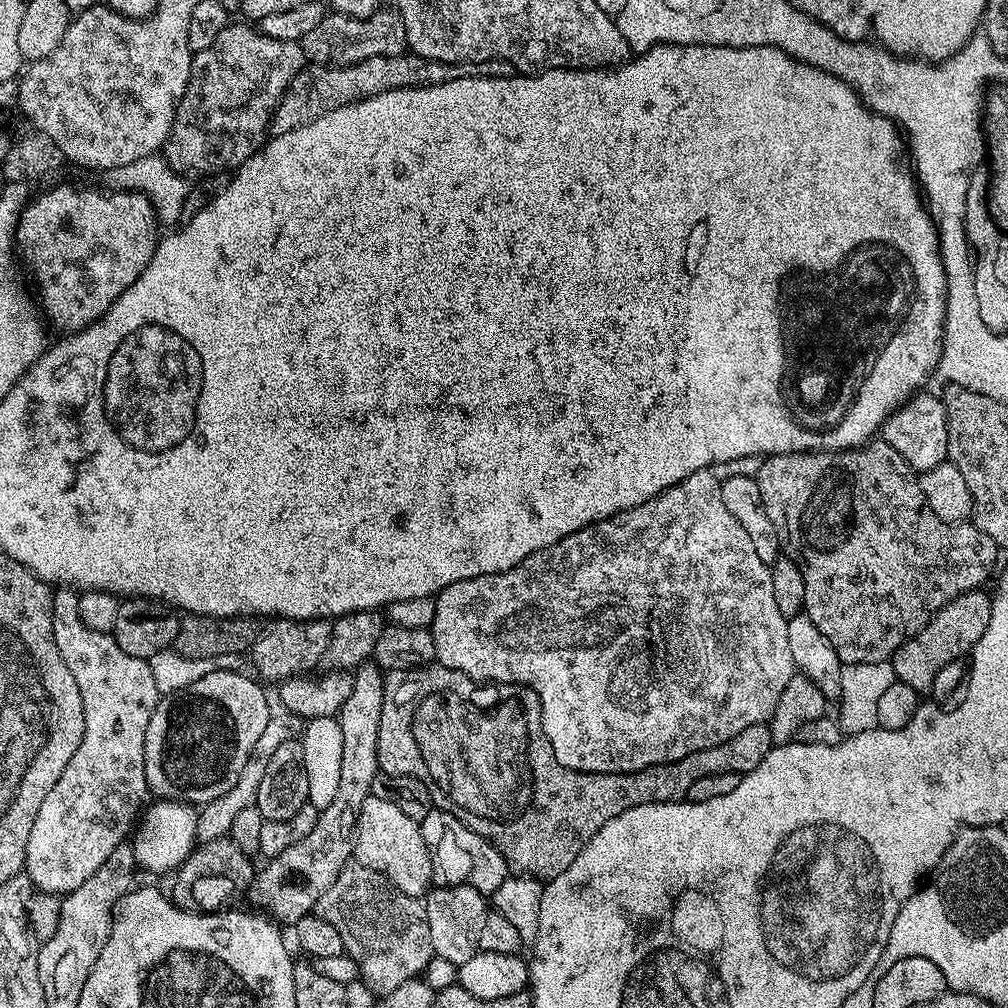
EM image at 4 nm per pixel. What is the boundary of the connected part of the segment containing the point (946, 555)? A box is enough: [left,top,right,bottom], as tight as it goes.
[755,438,997,665]

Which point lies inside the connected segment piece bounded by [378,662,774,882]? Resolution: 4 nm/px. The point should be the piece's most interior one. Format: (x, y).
(480, 748)

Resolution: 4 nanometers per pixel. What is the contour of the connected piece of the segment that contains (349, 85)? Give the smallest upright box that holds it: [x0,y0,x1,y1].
[270,54,513,130]

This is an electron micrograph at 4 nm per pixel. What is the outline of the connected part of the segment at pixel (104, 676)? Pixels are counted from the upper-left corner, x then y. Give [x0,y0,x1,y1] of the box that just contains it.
[24,586,162,898]

